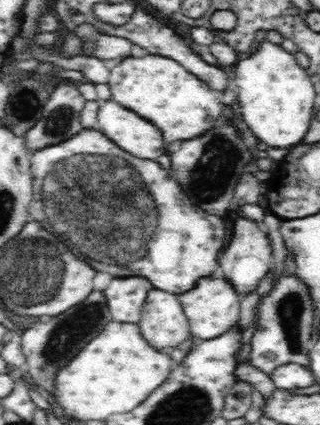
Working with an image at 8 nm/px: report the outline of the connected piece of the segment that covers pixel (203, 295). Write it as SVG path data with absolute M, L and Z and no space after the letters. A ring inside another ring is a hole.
M214 276L201 280L190 292L179 294L179 303L183 307L183 313L185 313L190 325L191 339L213 340L237 324L240 314L238 295L227 281Z

